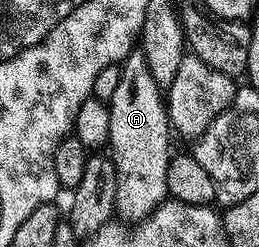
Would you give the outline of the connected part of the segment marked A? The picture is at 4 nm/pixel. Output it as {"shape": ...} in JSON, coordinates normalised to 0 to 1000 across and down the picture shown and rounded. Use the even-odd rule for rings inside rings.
{"shape":[[[541,198],[506,206],[463,267],[471,291],[463,328],[448,340],[448,377],[432,377],[417,409],[425,437],[417,611],[448,684],[440,834],[459,874],[490,870],[471,879],[529,895],[579,870],[622,822],[645,818],[664,518],[656,462],[641,449],[629,356],[591,320],[556,215]]]}

